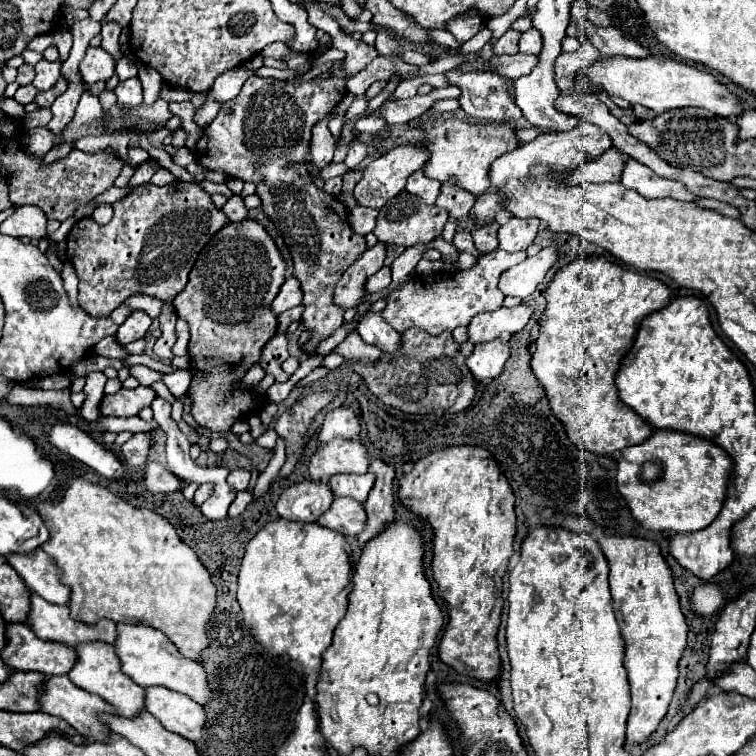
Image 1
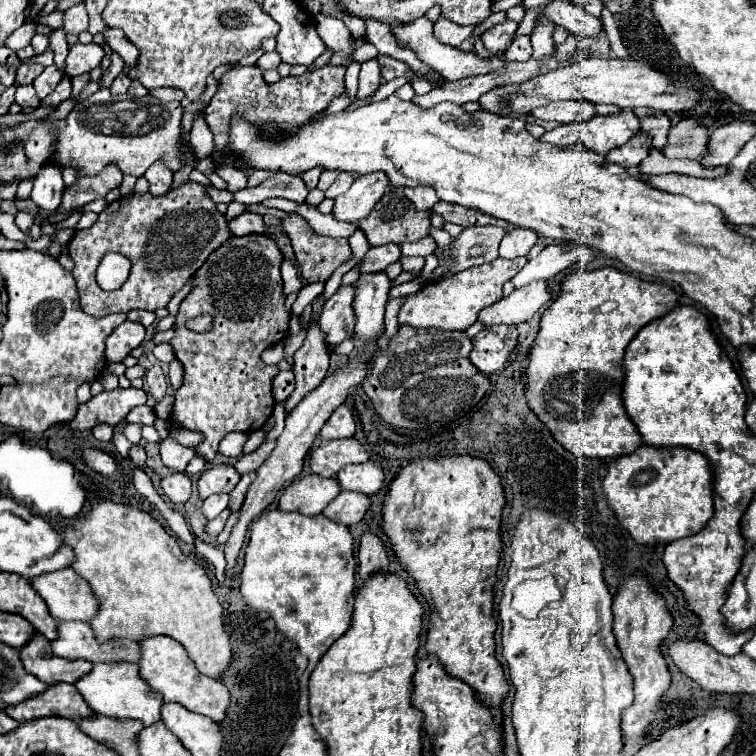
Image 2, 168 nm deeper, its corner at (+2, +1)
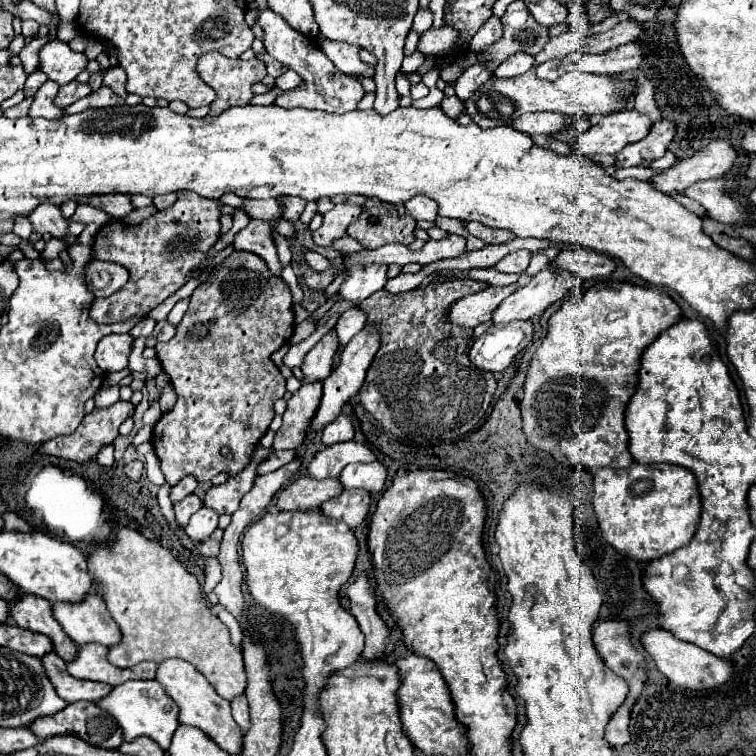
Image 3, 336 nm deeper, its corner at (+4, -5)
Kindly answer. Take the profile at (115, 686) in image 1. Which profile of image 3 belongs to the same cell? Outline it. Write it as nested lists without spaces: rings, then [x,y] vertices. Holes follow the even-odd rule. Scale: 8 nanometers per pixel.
[[[128,681],[110,691],[104,699],[98,701],[98,705],[104,711],[110,711],[114,719],[120,723],[124,731],[124,741],[134,741],[136,737],[150,737],[154,739],[162,749],[170,747],[172,735],[178,729],[178,705],[166,695],[164,687],[158,681]]]

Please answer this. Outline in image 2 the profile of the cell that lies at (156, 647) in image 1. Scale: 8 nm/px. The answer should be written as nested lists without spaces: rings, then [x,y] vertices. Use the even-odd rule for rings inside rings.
[[[156,635],[156,637],[140,639],[138,647],[140,647],[140,661],[138,661],[140,677],[154,691],[158,691],[164,697],[164,701],[176,701],[194,713],[210,717],[216,723],[220,723],[224,719],[228,703],[230,703],[228,689],[218,679],[202,675],[194,667],[188,653],[184,651],[184,647],[178,641],[164,637],[164,635]]]

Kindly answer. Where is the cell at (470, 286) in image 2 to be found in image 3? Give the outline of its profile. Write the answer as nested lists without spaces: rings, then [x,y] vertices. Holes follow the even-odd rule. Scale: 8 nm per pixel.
[[[508,285],[508,287],[488,287],[486,291],[478,291],[474,295],[468,295],[454,303],[450,307],[450,321],[462,327],[474,329],[480,323],[486,323],[492,319],[496,307],[514,291],[518,285]]]

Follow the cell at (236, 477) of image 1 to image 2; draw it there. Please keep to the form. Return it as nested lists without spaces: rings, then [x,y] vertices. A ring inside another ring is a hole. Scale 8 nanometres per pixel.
[[[270,441],[270,443],[262,443],[254,453],[248,453],[248,455],[242,455],[238,461],[236,461],[236,471],[240,473],[240,475],[244,475],[244,473],[250,473],[250,471],[256,471],[266,459],[268,459],[268,455],[270,455],[270,451],[274,449],[274,441]]]

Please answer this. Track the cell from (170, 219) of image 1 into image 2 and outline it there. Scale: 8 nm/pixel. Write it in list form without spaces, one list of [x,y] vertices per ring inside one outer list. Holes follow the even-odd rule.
[[[188,181],[158,197],[150,193],[120,197],[106,205],[92,227],[78,229],[68,245],[68,255],[76,263],[72,275],[76,279],[80,307],[94,317],[128,313],[130,309],[156,311],[166,307],[208,255],[228,237],[226,217],[218,213],[204,185],[196,181]],[[108,251],[120,253],[132,263],[130,277],[118,291],[102,291],[96,283],[96,269]]]

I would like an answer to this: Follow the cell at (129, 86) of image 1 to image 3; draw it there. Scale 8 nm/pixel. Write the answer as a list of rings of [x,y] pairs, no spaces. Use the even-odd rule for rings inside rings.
[[[122,67],[108,69],[108,71],[104,73],[102,85],[110,87],[110,89],[112,89],[116,95],[120,95],[120,97],[126,97],[126,89],[124,89],[124,85],[126,85],[126,73],[122,71]]]

